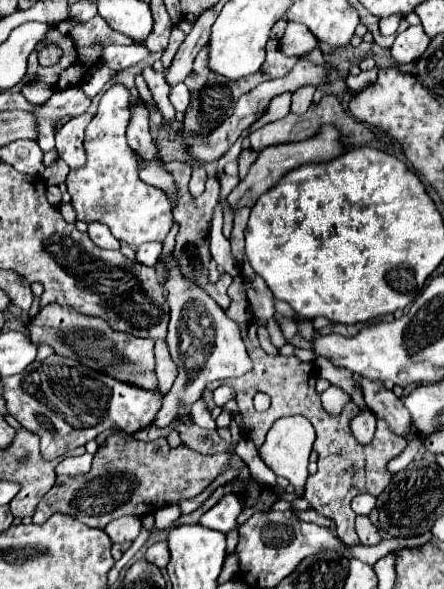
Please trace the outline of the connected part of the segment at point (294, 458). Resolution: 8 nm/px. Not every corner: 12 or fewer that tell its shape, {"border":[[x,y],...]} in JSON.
{"border":[[282,417],[258,455],[302,495],[314,427]]}

